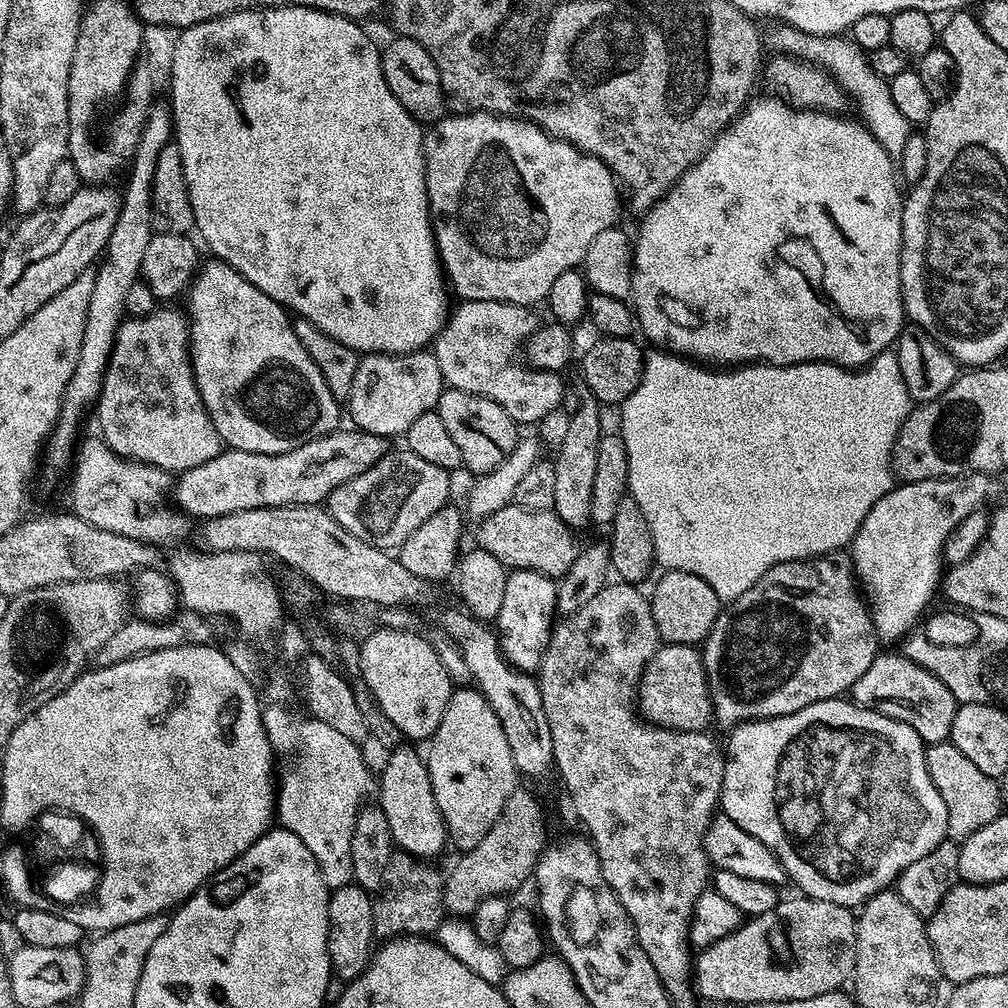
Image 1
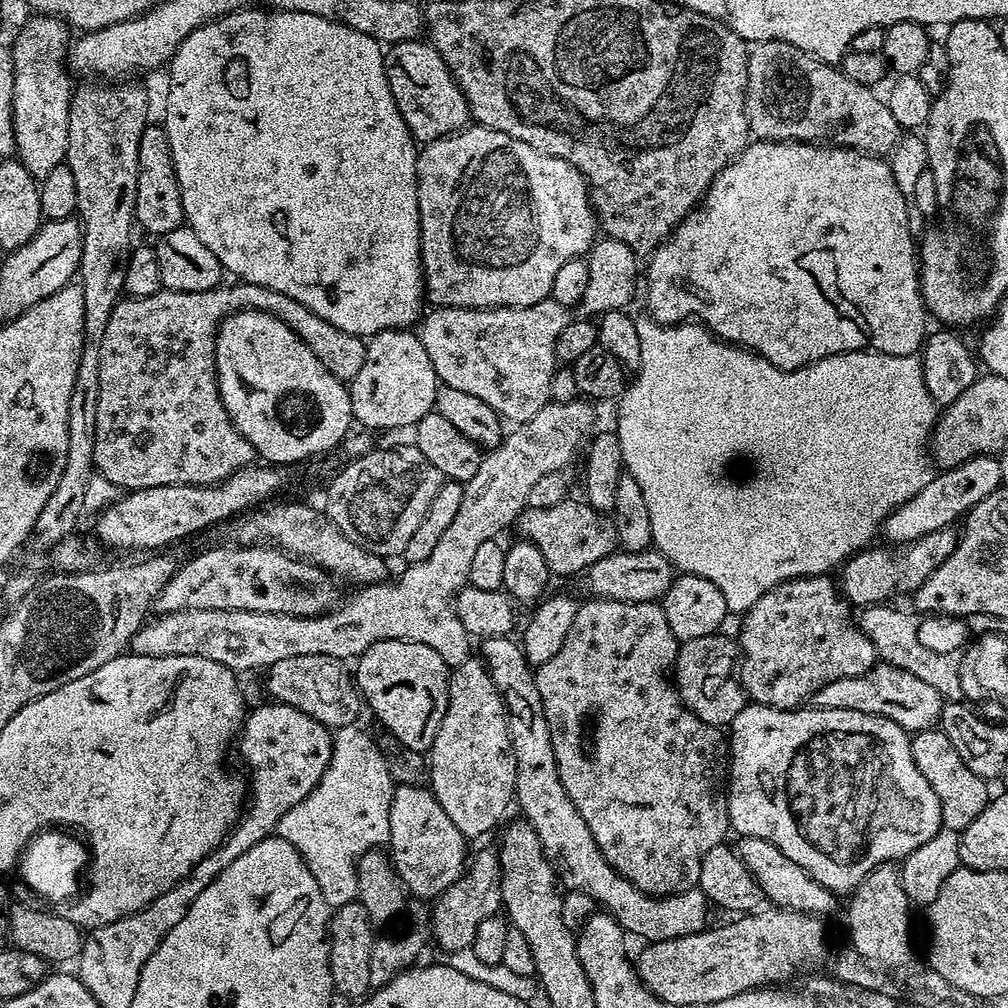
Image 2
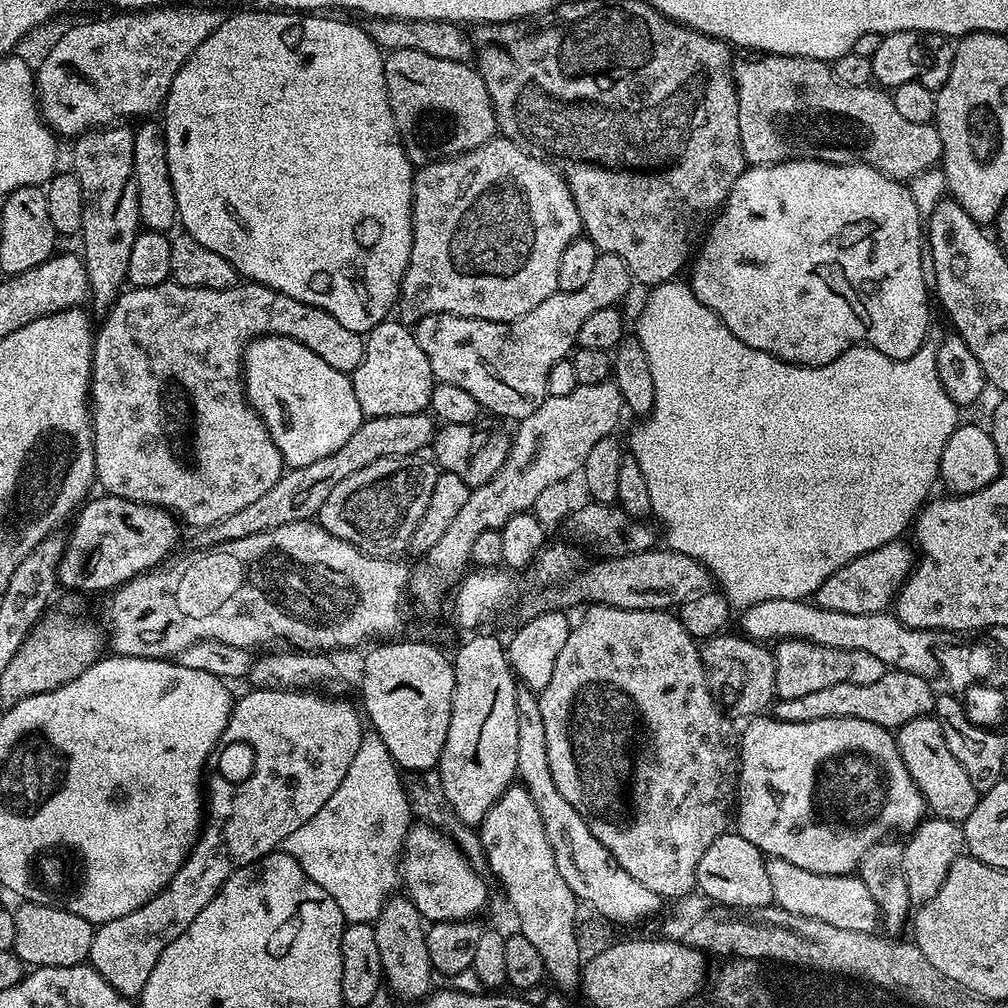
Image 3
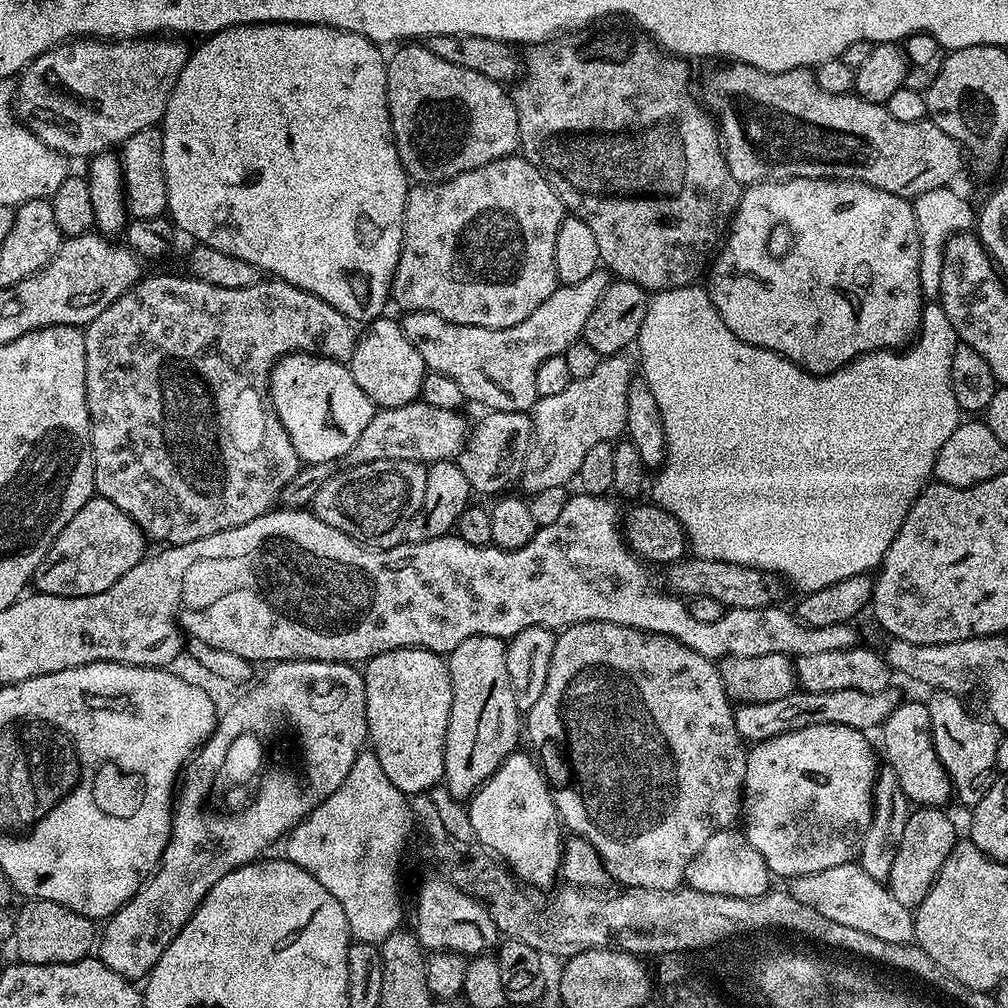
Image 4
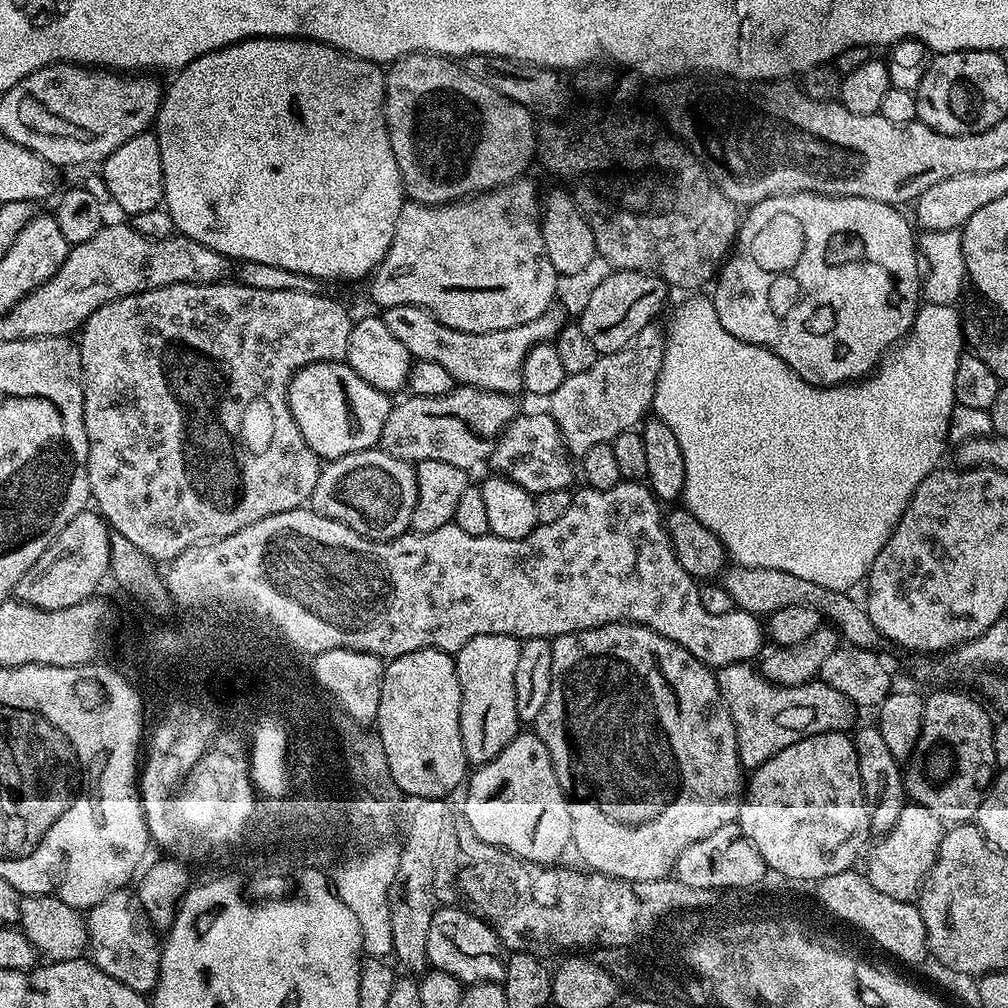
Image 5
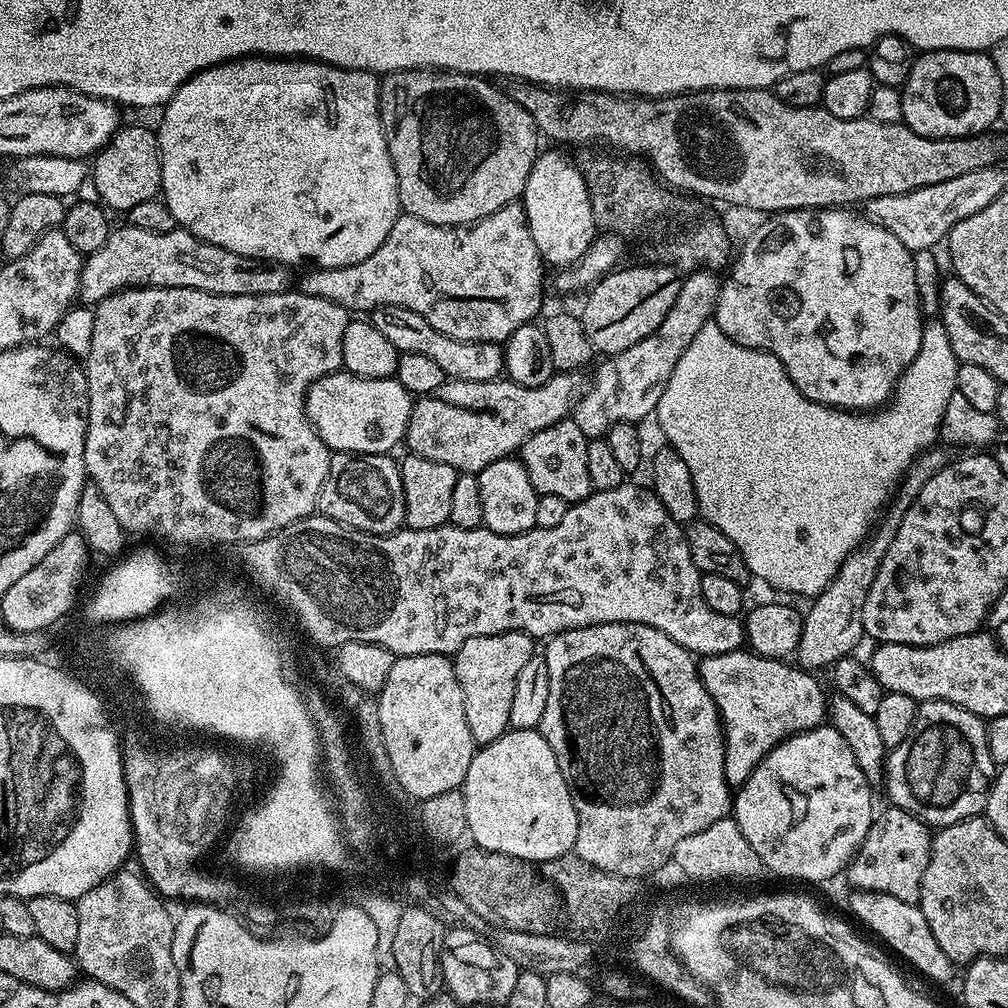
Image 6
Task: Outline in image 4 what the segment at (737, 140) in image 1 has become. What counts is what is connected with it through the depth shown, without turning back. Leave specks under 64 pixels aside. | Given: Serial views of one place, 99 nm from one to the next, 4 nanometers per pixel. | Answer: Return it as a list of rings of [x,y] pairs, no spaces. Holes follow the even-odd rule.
[[[814,178],[777,180],[767,184],[753,184],[743,189],[740,205],[736,207],[736,215],[732,218],[728,235],[710,265],[706,287],[708,296],[714,302],[722,322],[726,322],[726,326],[730,326],[730,330],[738,338],[742,338],[742,342],[777,352],[815,376],[826,376],[829,372],[836,372],[842,366],[846,366],[855,356],[860,356],[863,352],[899,349],[907,345],[920,331],[922,293],[918,274],[919,261],[918,222],[914,218],[911,199],[890,194],[886,190],[878,190],[857,180],[815,180]]]

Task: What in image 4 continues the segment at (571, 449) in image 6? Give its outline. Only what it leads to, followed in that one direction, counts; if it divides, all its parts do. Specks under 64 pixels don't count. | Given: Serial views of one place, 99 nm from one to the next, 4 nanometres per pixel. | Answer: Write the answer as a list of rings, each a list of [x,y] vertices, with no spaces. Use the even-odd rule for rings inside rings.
[[[494,412],[481,418],[468,433],[468,440],[458,457],[462,474],[470,482],[473,493],[495,497],[509,491],[512,483],[524,475],[528,451],[534,439],[534,420],[528,412]]]

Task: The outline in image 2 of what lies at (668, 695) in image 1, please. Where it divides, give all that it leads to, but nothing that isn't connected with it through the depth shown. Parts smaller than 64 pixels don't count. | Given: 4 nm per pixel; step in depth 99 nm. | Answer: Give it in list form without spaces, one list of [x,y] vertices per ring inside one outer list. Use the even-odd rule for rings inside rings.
[[[717,634],[683,641],[674,665],[674,683],[680,701],[694,715],[702,718],[702,722],[713,724],[719,729],[731,725],[732,720],[738,718],[746,703],[746,693],[734,675],[734,669],[738,664],[738,644],[733,637],[731,640],[724,635]]]

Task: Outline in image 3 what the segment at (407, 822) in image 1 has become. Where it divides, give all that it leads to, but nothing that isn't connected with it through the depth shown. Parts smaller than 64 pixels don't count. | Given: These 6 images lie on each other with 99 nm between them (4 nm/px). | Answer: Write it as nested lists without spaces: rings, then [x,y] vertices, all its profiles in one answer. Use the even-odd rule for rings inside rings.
[[[423,822],[413,823],[409,827],[400,857],[400,880],[403,891],[414,902],[425,921],[444,924],[447,920],[476,918],[488,900],[488,888],[476,872],[479,871],[448,833]]]

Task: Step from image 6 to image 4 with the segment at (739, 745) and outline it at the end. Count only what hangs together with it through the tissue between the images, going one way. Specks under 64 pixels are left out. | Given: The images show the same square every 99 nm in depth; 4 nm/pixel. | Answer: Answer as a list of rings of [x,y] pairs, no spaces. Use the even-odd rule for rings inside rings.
[[[797,690],[786,698],[778,698],[774,702],[758,702],[757,704],[740,704],[735,709],[738,734],[746,742],[761,742],[781,736],[794,730],[802,730],[806,726],[819,724],[837,724],[850,726],[859,732],[867,733],[868,728],[879,729],[890,718],[896,705],[901,703],[902,696],[895,690],[866,694],[862,690],[830,690],[829,692],[806,692]]]

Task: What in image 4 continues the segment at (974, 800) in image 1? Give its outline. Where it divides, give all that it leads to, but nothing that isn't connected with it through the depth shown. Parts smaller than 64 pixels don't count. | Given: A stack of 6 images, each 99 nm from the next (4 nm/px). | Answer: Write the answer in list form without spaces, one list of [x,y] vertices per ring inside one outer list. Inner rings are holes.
[[[905,699],[896,705],[896,709],[892,711],[890,718],[886,718],[886,722],[882,726],[882,733],[884,732],[883,759],[885,756],[888,759],[885,760],[887,767],[892,768],[894,774],[898,774],[898,782],[913,805],[925,808],[944,808],[947,805],[947,800],[951,801],[953,799],[954,789],[942,762],[938,758],[938,754],[934,750],[932,731],[930,731],[930,710],[923,699],[907,700]]]

